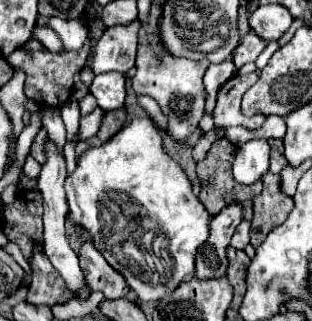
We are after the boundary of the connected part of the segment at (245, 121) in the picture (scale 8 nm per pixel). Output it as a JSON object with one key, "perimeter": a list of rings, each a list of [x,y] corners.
{"perimeter":[[[254,71],[250,75],[234,75],[220,87],[216,107],[214,107],[214,123],[218,129],[226,129],[232,125],[242,125],[246,129],[258,129],[266,123],[266,115],[256,113],[252,117],[246,117],[242,115],[242,109],[240,109],[242,95],[256,81],[258,81],[258,73]]]}

